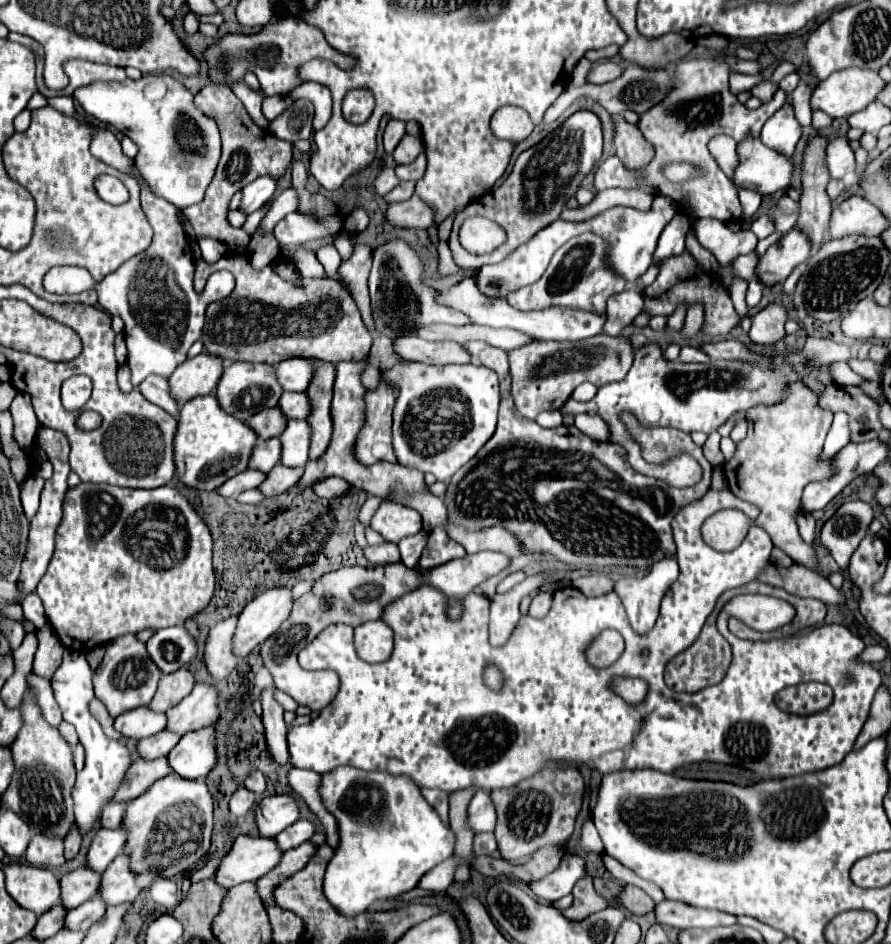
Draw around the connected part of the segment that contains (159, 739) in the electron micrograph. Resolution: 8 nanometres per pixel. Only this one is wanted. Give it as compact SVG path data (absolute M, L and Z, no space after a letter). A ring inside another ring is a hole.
M161 731L161 733L153 735L153 737L141 739L137 743L137 753L139 753L141 759L147 759L147 761L157 759L157 757L165 757L173 749L173 745L177 743L177 739L179 737L173 735L171 731Z

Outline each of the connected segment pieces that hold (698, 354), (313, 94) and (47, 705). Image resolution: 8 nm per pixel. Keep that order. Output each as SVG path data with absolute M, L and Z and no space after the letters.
M685 345L685 347L681 347L679 361L683 361L683 363L705 363L705 361L709 361L709 357L707 357L707 353L701 351L699 347Z
M305 81L299 87L295 87L289 97L296 101L298 99L309 99L315 107L315 119L313 119L313 131L319 131L325 127L325 123L331 117L331 93L325 85Z
M31 673L27 677L27 683L33 685L33 691L37 693L39 707L41 707L43 717L47 719L47 723L51 723L53 727L57 727L59 721L61 721L61 713L59 713L59 705L57 705L55 697L53 697L53 689L51 689L49 681L43 679L43 677L37 677L35 673Z

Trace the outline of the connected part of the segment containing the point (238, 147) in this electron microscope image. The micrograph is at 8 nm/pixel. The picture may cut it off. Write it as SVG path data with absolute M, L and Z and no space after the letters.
M205 85L193 99L195 107L201 109L203 115L211 117L221 133L221 159L215 171L213 181L207 187L205 199L201 203L192 205L183 210L186 219L191 223L195 231L195 239L199 237L211 237L226 243L228 246L238 247L240 250L247 249L251 236L243 229L231 227L225 223L227 205L237 191L241 191L247 183L255 181L257 177L269 175L273 179L281 179L287 171L287 167L293 161L293 145L287 141L277 139L267 129L261 129L253 123L249 113L245 111L243 103L235 97L229 85Z

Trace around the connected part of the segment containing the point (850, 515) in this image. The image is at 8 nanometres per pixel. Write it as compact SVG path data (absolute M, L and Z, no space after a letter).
M847 501L831 519L825 521L819 533L819 541L823 547L827 547L837 565L849 565L849 559L865 537L871 521L873 509L869 503Z

